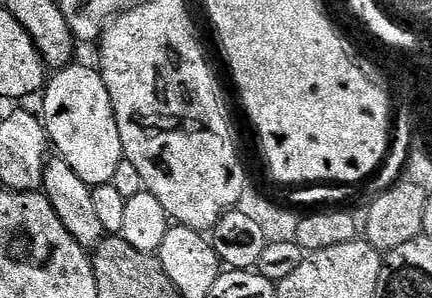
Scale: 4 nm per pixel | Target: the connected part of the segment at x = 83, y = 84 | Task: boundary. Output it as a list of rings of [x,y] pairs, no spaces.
[[[94,66],[60,67],[52,75],[55,76],[52,79],[50,76],[41,95],[41,118],[50,146],[59,150],[56,151],[58,158],[66,161],[69,169],[73,169],[81,181],[88,183],[92,189],[106,188],[117,173],[117,165],[121,165],[125,159],[117,117],[105,81]]]

